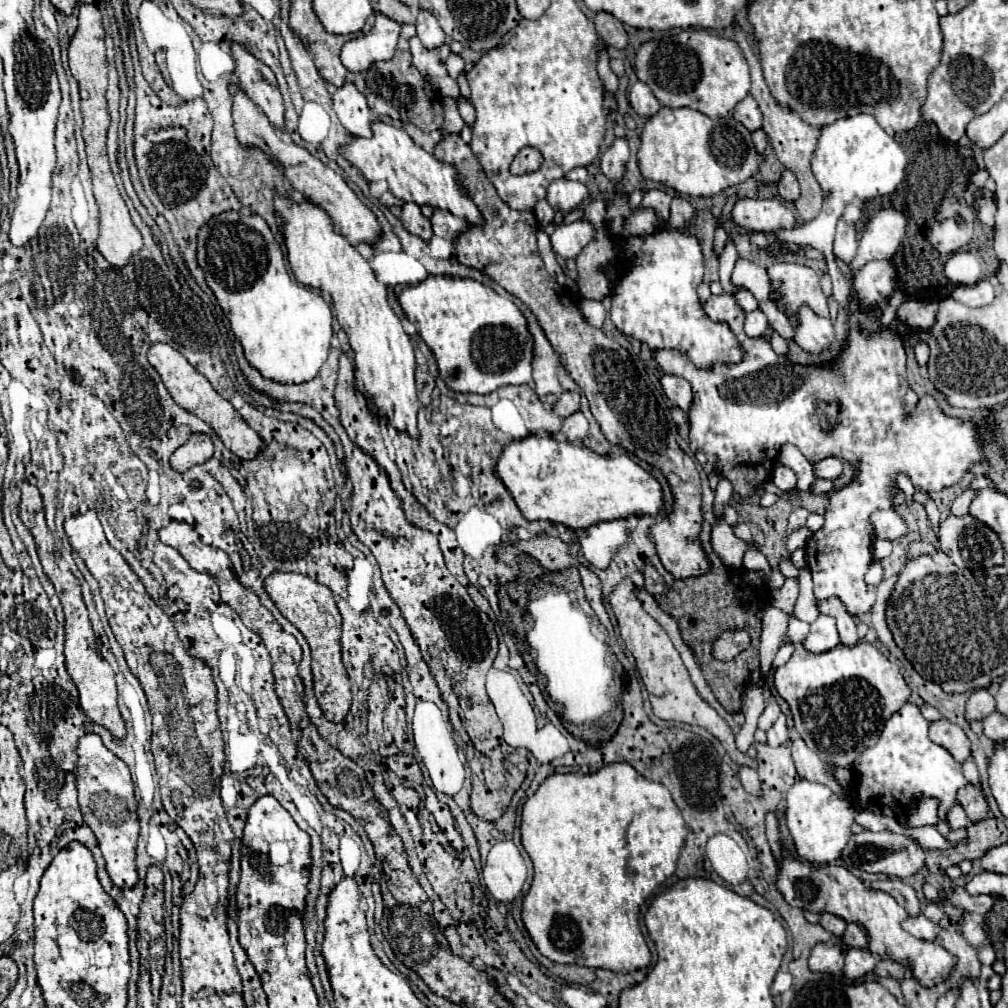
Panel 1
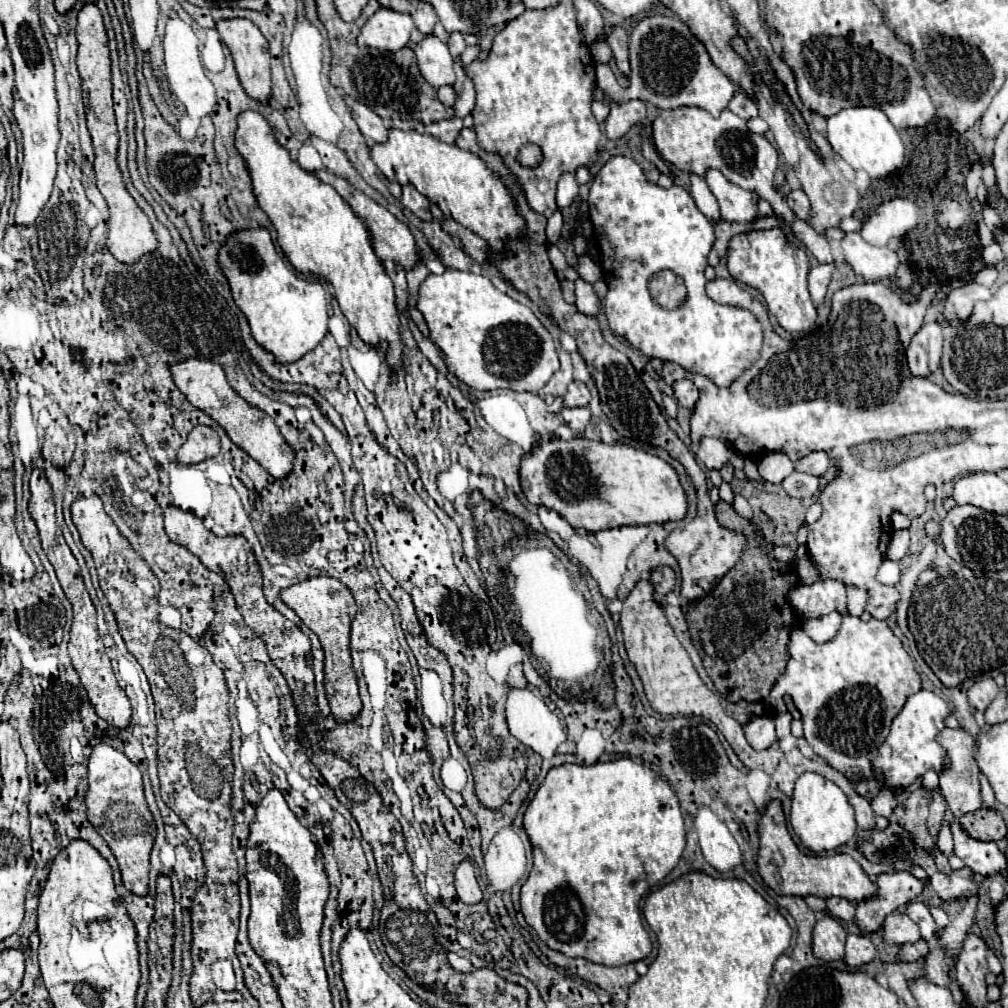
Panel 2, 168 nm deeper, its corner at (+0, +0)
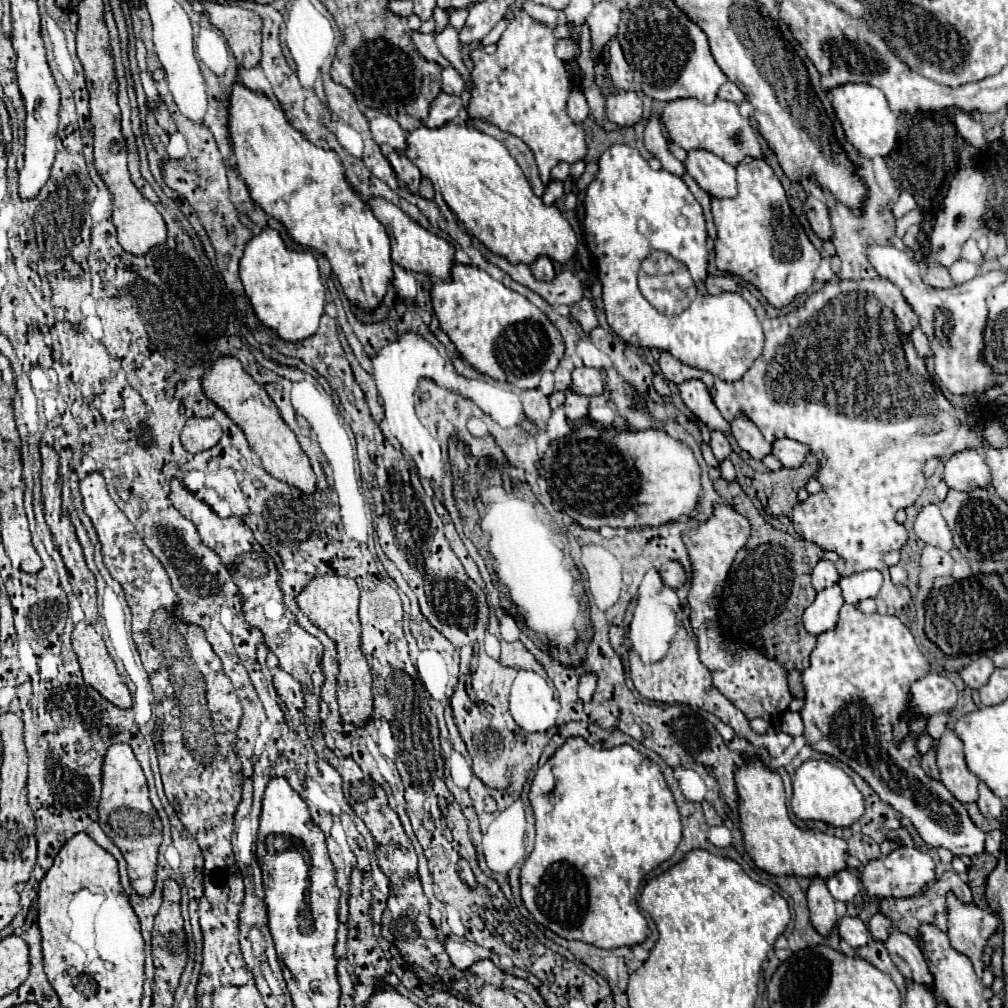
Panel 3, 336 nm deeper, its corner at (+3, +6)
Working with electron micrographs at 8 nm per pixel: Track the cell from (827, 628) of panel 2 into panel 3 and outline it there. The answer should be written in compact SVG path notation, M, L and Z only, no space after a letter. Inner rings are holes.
M839 584L819 590L813 604L807 606L807 610L803 612L801 620L803 620L805 630L813 636L819 636L819 634L835 628L843 602L845 600L843 600Z

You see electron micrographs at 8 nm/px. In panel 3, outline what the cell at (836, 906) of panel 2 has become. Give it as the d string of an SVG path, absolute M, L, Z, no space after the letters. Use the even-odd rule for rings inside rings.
M845 868L831 878L827 878L827 888L835 900L853 902L859 894L859 878L853 868Z

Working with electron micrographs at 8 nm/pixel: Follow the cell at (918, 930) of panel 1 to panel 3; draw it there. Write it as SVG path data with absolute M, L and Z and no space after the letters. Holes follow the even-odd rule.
M877 912L877 914L869 920L869 924L867 924L871 936L873 936L875 940L879 940L879 942L885 942L885 940L887 940L887 928L889 928L889 926L891 926L891 920L889 920L887 916L879 914L879 912Z

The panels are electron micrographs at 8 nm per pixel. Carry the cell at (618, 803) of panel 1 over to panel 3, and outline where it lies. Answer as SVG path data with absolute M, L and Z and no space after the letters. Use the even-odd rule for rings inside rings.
M581 736L567 738L563 742L563 746L559 746L555 750L555 754L543 766L539 766L539 770L537 770L537 774L533 778L533 784L531 784L529 800L531 800L533 810L535 810L537 838L535 838L535 848L533 848L531 856L525 860L525 864L521 868L521 896L523 896L523 904L533 914L533 918L537 922L541 922L543 926L547 926L549 930L553 930L555 934L567 938L567 940L589 942L589 944L593 944L597 948L619 948L619 946L641 944L645 940L647 932L649 932L647 920L639 912L639 906L637 906L637 892L639 892L641 880L645 878L647 872L651 872L661 862L671 858L673 852L677 850L679 842L681 842L679 810L677 810L677 804L675 804L675 800L673 800L673 796L671 796L671 792L667 788L667 782L665 782L659 766L653 760L649 760L647 756L639 754L629 744L621 744L621 746L615 746L615 748L595 748Z

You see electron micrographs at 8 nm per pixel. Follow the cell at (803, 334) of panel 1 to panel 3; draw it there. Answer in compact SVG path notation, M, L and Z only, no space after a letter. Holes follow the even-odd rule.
M745 158L735 166L739 192L735 198L711 198L717 228L715 264L721 272L753 284L775 306L787 306L797 294L811 288L821 254L807 238L803 226L789 208L787 194L773 168L763 158Z

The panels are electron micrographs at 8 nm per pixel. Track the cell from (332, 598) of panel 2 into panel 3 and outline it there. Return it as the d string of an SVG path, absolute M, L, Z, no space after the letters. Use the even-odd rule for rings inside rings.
M317 576L313 578L305 590L297 596L297 604L301 612L327 636L337 642L339 652L339 680L337 680L337 700L341 718L355 726L365 726L373 714L373 690L371 690L371 674L367 658L361 650L361 624L357 616L359 606L359 588L355 580L345 576Z

